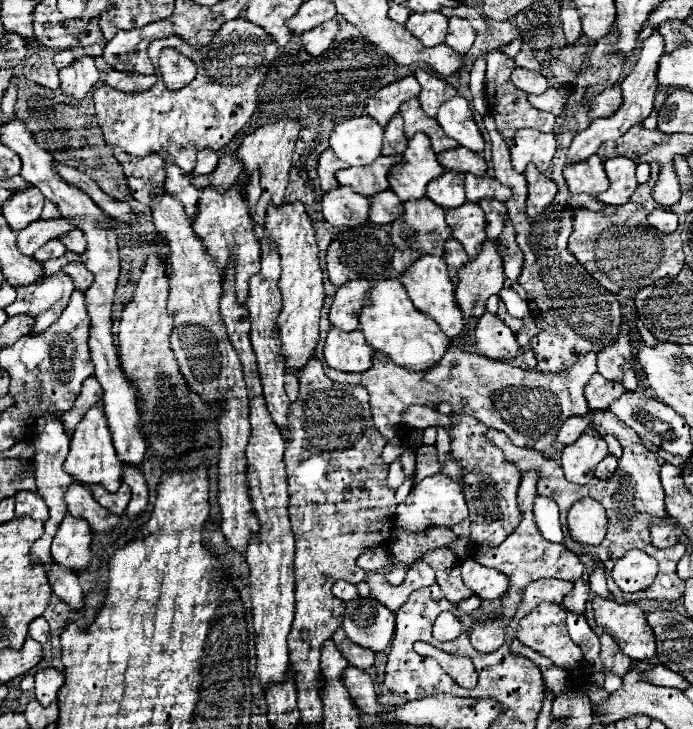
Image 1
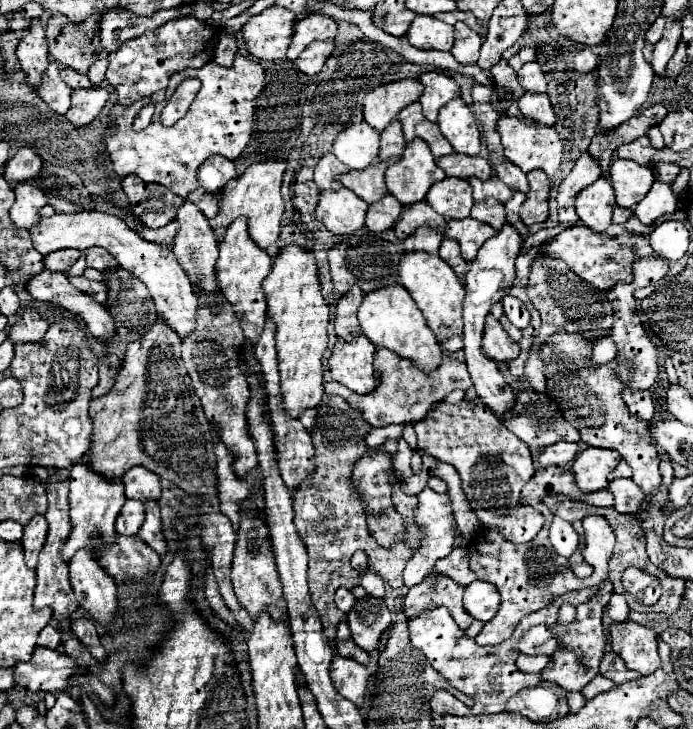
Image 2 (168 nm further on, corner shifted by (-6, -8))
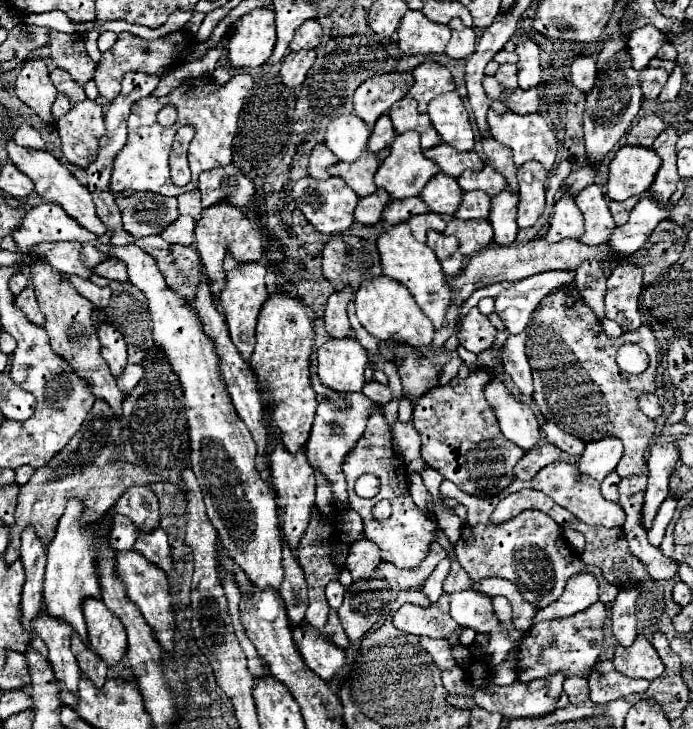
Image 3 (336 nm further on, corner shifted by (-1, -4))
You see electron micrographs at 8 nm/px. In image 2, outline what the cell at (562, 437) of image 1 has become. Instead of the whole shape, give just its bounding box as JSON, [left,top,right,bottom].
[538,442,578,468]

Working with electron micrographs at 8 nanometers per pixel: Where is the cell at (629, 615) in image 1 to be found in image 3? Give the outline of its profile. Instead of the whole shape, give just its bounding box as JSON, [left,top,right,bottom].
[613,634,663,680]

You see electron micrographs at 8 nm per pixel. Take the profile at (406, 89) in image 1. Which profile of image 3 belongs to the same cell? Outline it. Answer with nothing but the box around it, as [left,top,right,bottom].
[353,72,413,126]

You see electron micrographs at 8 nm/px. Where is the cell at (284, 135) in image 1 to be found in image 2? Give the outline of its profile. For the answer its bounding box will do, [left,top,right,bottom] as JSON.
[210,160,286,250]

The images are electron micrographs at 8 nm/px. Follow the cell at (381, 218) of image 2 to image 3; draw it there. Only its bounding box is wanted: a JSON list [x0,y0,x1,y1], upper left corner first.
[355,188,389,226]

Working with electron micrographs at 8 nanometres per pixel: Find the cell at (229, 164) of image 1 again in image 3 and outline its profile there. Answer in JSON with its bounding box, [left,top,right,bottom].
[179,192,203,220]

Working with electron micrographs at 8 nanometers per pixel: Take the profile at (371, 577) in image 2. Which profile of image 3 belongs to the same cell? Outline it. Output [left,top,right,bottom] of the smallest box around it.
[345,538,381,580]

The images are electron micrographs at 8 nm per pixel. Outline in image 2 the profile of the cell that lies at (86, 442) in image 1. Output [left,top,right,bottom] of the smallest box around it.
[62,464,126,564]

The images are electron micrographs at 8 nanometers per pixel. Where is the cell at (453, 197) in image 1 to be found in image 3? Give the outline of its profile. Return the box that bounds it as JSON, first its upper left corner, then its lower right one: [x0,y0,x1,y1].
[419,172,463,214]

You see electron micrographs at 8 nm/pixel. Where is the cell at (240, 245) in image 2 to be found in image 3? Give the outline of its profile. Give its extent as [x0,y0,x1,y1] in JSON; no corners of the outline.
[219,252,269,360]

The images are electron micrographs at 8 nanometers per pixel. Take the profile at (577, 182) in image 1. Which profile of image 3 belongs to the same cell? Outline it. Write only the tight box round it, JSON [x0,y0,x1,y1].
[575,184,615,244]

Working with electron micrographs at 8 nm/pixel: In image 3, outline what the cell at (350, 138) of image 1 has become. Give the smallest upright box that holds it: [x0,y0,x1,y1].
[325,114,371,162]

